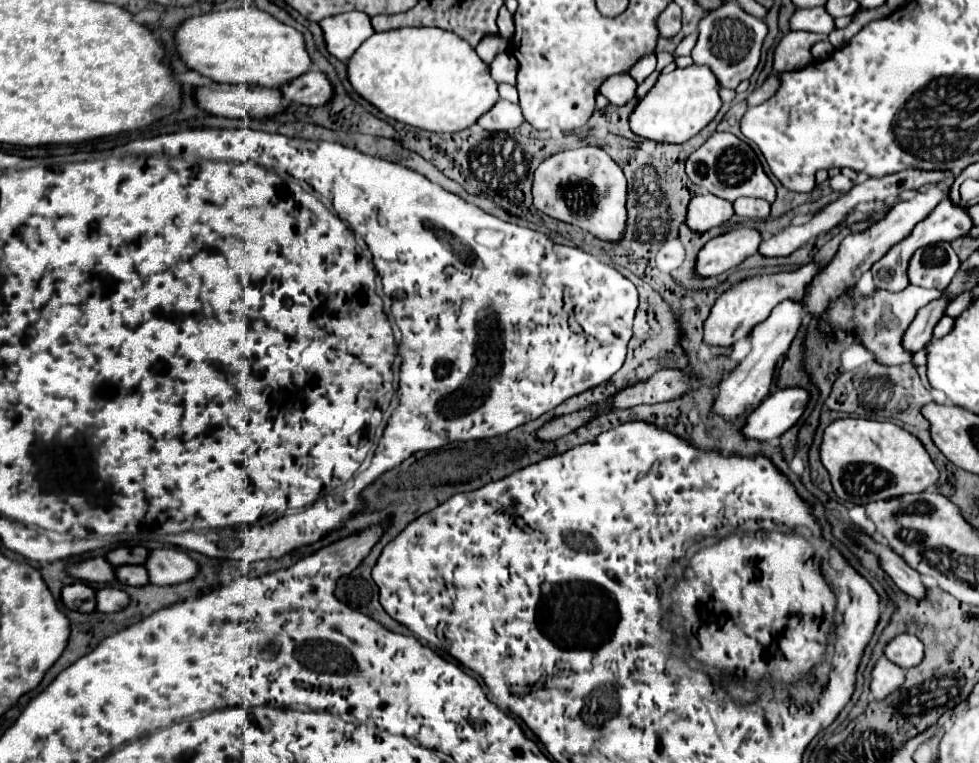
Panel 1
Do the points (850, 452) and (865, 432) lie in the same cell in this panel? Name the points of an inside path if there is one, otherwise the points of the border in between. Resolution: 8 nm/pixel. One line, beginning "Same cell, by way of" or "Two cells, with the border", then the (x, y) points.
Same cell, by way of (862, 445)

